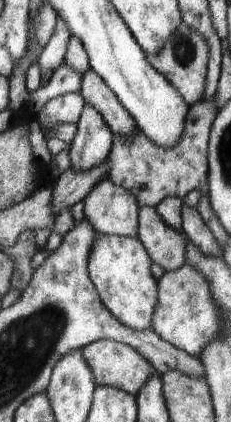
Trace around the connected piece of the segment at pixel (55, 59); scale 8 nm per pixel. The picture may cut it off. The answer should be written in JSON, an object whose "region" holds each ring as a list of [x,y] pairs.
{"region":[[[57,17],[54,33],[48,41],[48,45],[44,47],[44,51],[38,57],[38,67],[41,73],[41,85],[45,86],[51,78],[52,71],[56,71],[62,63],[64,63],[64,55],[68,49],[68,41],[70,41],[70,31],[66,27],[66,23],[62,21],[62,17]]]}

